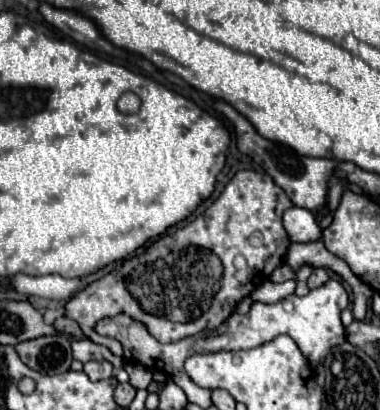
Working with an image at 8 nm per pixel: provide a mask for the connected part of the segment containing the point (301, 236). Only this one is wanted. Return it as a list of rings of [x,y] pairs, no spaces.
[[[291,206],[289,210],[285,210],[283,226],[291,242],[313,242],[321,236],[321,228],[313,212],[299,208],[299,206]]]

